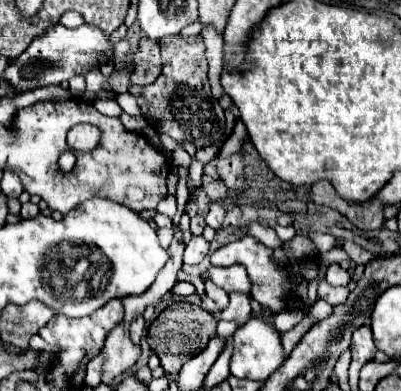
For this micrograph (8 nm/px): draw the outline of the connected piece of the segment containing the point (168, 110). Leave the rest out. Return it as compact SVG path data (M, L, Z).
M169 36L159 42L161 46L161 76L151 86L131 86L129 92L137 98L141 114L159 134L169 134L173 140L189 140L197 148L209 146L223 136L225 112L219 100L211 96L207 80L207 58L201 36Z

